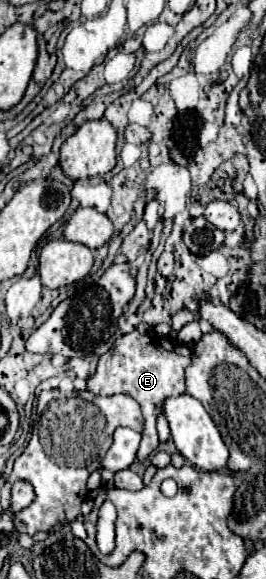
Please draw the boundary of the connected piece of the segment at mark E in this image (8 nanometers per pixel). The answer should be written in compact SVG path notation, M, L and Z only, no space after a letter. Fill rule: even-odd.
M131 331L115 341L111 351L107 351L97 365L95 375L89 377L87 389L95 395L129 395L133 397L143 411L143 439L137 451L137 461L147 459L159 447L157 437L157 417L163 415L163 403L167 397L185 393L183 369L193 363L193 349L179 343L173 337L159 337L153 333Z

